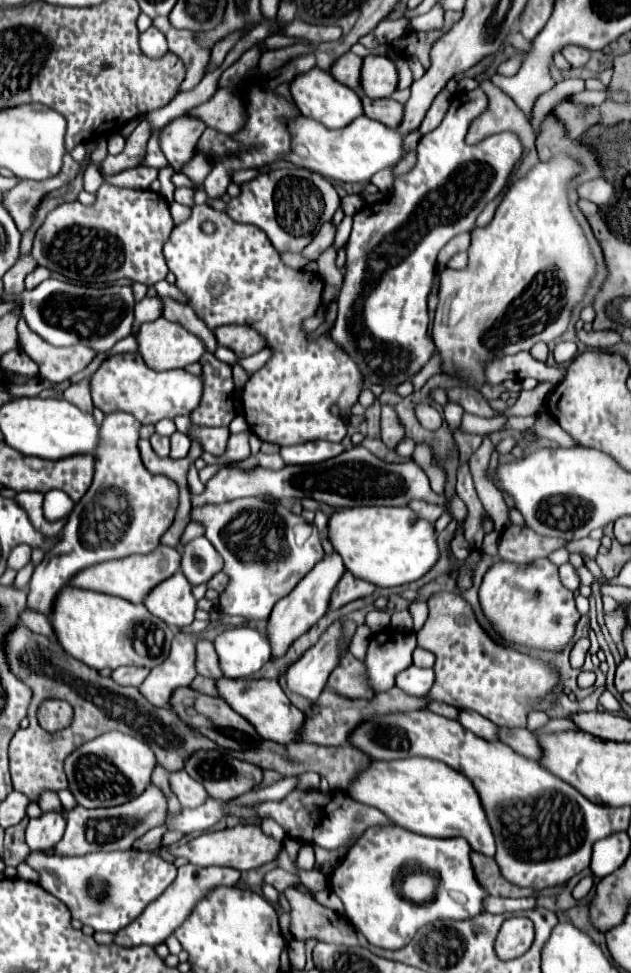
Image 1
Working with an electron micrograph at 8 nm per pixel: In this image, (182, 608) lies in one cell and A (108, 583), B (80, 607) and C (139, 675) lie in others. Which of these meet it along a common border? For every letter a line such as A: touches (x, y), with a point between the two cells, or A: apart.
A: touches (159, 585)
B: touches (158, 617)
C: apart

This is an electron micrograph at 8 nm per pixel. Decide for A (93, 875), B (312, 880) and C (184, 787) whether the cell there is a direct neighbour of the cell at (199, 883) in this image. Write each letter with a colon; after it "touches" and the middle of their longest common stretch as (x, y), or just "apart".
A: touches (148, 904)
B: apart
C: apart

